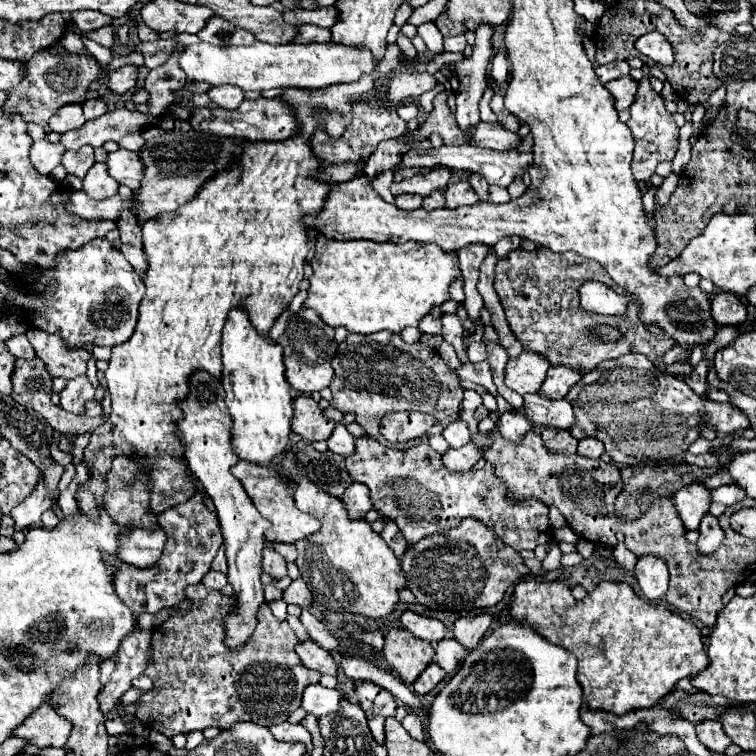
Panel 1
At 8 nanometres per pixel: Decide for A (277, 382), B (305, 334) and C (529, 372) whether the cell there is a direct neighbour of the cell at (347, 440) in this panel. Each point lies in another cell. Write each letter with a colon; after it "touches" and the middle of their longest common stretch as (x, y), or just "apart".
A: apart
B: apart
C: apart

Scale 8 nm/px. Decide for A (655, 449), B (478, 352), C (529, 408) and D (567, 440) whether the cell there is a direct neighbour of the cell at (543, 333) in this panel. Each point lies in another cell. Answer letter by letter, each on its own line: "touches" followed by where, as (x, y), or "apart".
A: touches (623, 355)
B: apart
C: apart
D: apart

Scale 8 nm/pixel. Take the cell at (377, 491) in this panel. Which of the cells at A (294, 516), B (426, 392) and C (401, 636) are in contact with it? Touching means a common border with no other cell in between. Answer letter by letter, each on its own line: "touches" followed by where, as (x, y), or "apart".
A: apart
B: touches (374, 438)
C: apart

